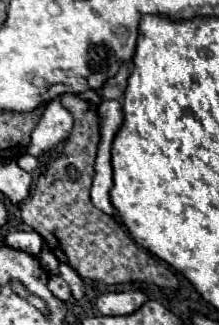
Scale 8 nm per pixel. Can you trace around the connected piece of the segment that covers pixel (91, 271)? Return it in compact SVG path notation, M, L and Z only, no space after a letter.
M63 94L61 104L71 112L75 120L73 132L65 140L65 148L61 152L65 164L51 164L49 170L35 182L35 192L21 204L23 224L31 226L37 234L41 234L57 260L69 264L81 278L91 278L101 284L145 282L177 288L179 280L165 262L141 250L111 216L103 214L91 204L89 192L95 176L93 164L101 138L101 116L95 110L97 106L75 94Z

